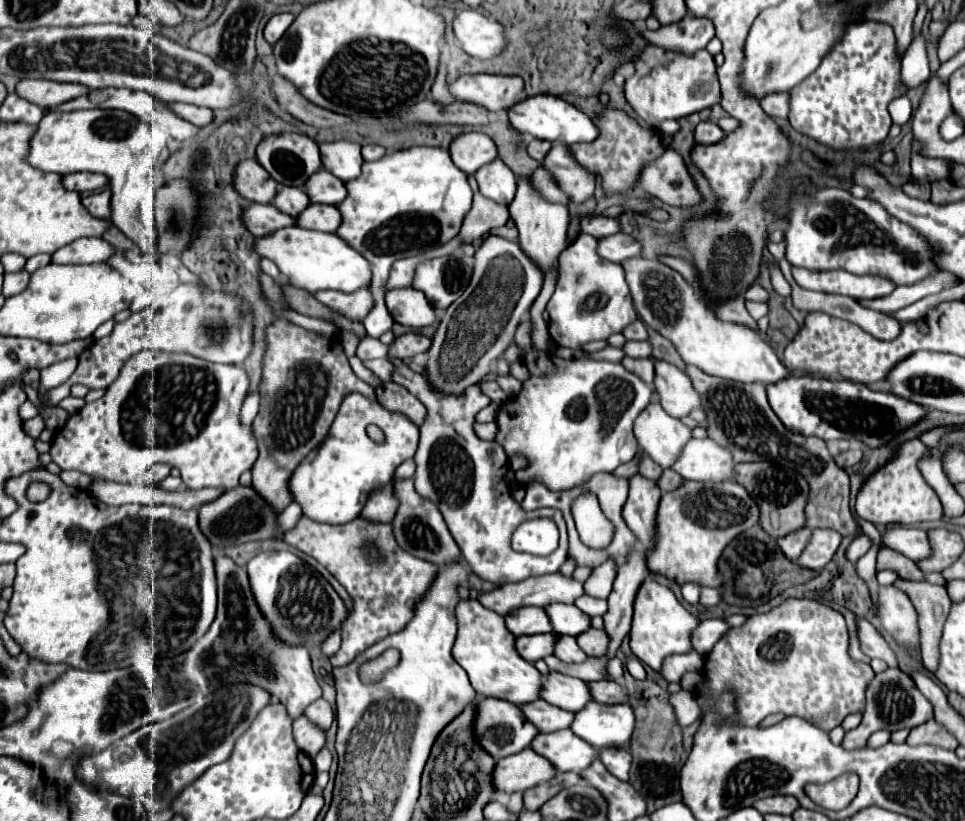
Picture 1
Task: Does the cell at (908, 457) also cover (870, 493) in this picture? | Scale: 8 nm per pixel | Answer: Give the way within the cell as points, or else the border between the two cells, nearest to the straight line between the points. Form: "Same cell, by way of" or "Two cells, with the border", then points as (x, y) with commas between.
Same cell, by way of (879, 499)

